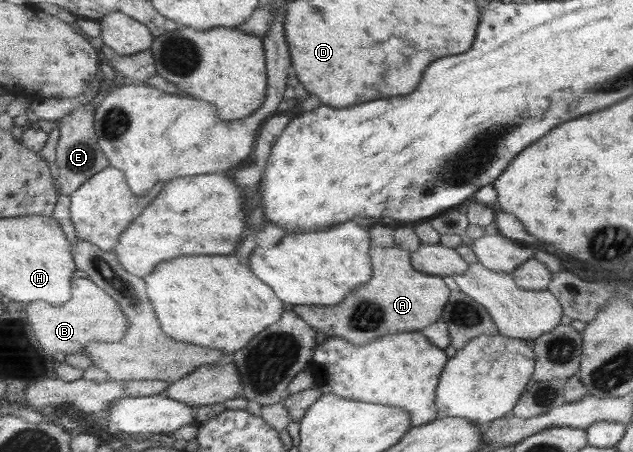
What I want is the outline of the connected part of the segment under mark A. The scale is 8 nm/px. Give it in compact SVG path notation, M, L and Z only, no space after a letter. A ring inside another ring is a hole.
M373 245L371 249L372 265L375 267L375 279L359 287L355 293L347 295L343 303L335 306L303 306L297 305L293 311L303 320L312 325L318 332L322 331L327 337L343 337L355 345L367 345L377 337L391 335L391 333L421 332L421 329L442 320L445 307L450 302L452 291L447 287L441 276L426 275L417 271L411 263L411 254L405 249L395 247L381 247Z

